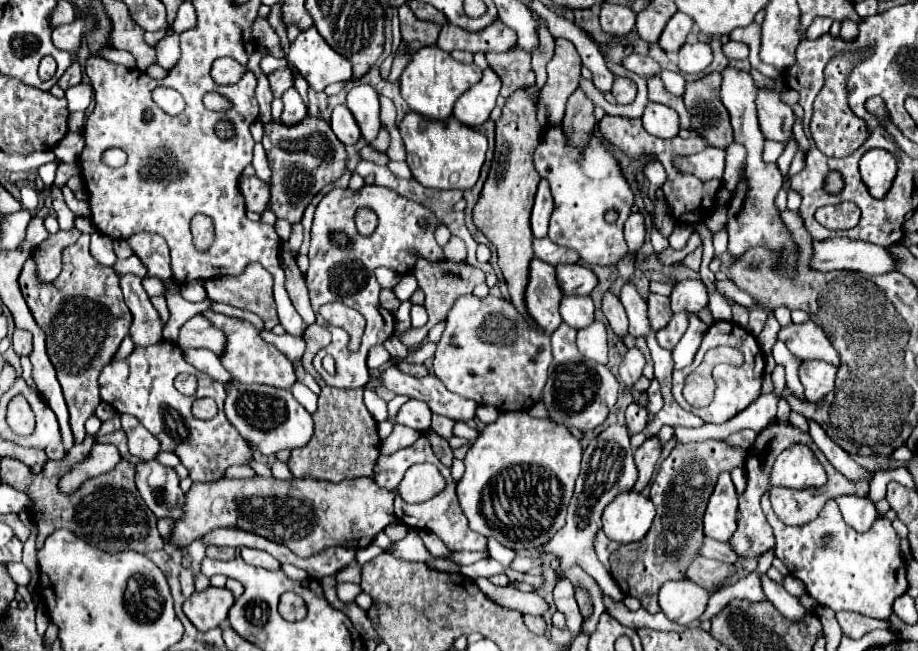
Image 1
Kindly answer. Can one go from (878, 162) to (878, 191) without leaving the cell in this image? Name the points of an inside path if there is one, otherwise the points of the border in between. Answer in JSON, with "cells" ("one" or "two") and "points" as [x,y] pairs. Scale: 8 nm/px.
{"cells":"one","points":[[878,177]]}

